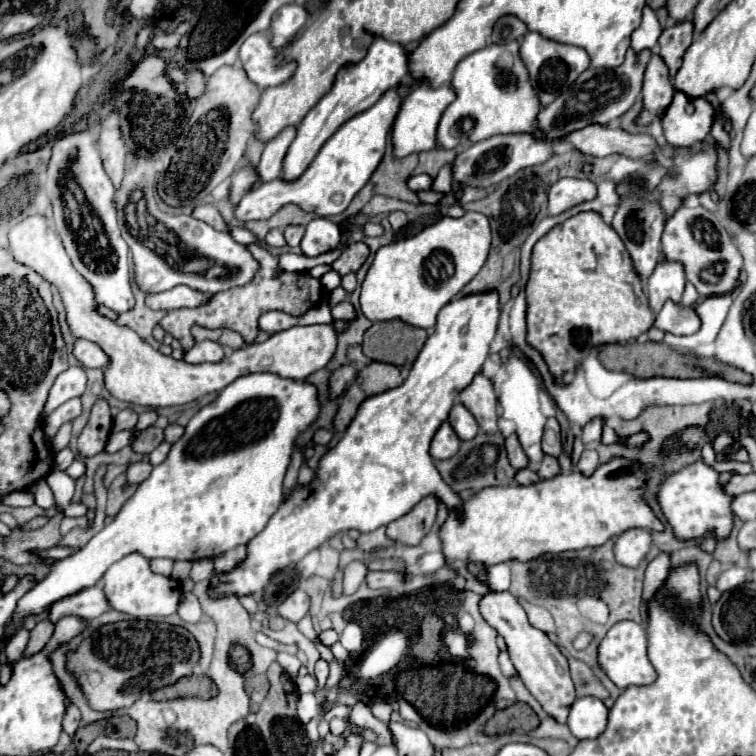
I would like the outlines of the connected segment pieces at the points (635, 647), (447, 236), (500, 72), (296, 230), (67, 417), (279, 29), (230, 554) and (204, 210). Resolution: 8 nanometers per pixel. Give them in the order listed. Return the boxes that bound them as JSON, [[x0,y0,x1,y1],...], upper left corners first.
[[598,621,656,689],[360,211,490,329],[438,41,540,149],[284,227,304,247],[44,397,82,441],[270,3,308,47],[214,545,246,571],[192,205,228,233]]

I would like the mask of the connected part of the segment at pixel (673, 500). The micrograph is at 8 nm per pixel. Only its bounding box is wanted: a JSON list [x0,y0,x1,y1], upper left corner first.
[656,459,734,553]

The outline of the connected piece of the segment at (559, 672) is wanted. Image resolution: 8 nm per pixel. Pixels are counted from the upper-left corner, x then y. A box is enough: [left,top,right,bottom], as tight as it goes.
[480,591,576,721]

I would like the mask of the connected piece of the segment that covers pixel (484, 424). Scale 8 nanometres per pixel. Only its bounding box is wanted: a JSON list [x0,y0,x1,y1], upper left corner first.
[458,373,498,433]

